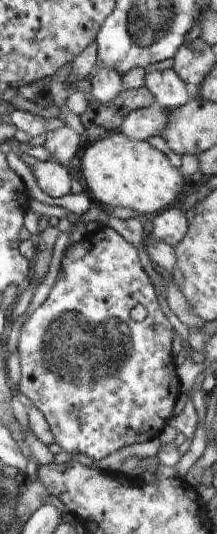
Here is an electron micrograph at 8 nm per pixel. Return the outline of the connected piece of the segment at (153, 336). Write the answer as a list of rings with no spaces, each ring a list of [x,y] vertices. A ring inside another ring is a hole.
[[[113,228],[97,229],[95,232],[87,233],[81,241],[75,242],[64,251],[57,281],[47,299],[33,311],[19,331],[16,349],[19,351],[21,368],[17,391],[29,397],[33,405],[43,413],[54,435],[54,443],[57,443],[62,451],[71,453],[74,459],[76,459],[77,453],[85,453],[95,460],[103,459],[110,453],[119,451],[125,445],[135,445],[135,443],[143,443],[159,437],[159,433],[167,425],[167,419],[171,417],[173,405],[177,403],[177,397],[181,391],[181,381],[175,373],[177,367],[175,367],[175,361],[171,355],[171,341],[173,341],[173,327],[159,307],[153,285],[139,263],[139,255],[137,255],[135,247],[131,247],[131,243],[127,243]],[[135,305],[143,305],[147,309],[147,315],[143,321],[135,321],[131,318],[129,313]]]

